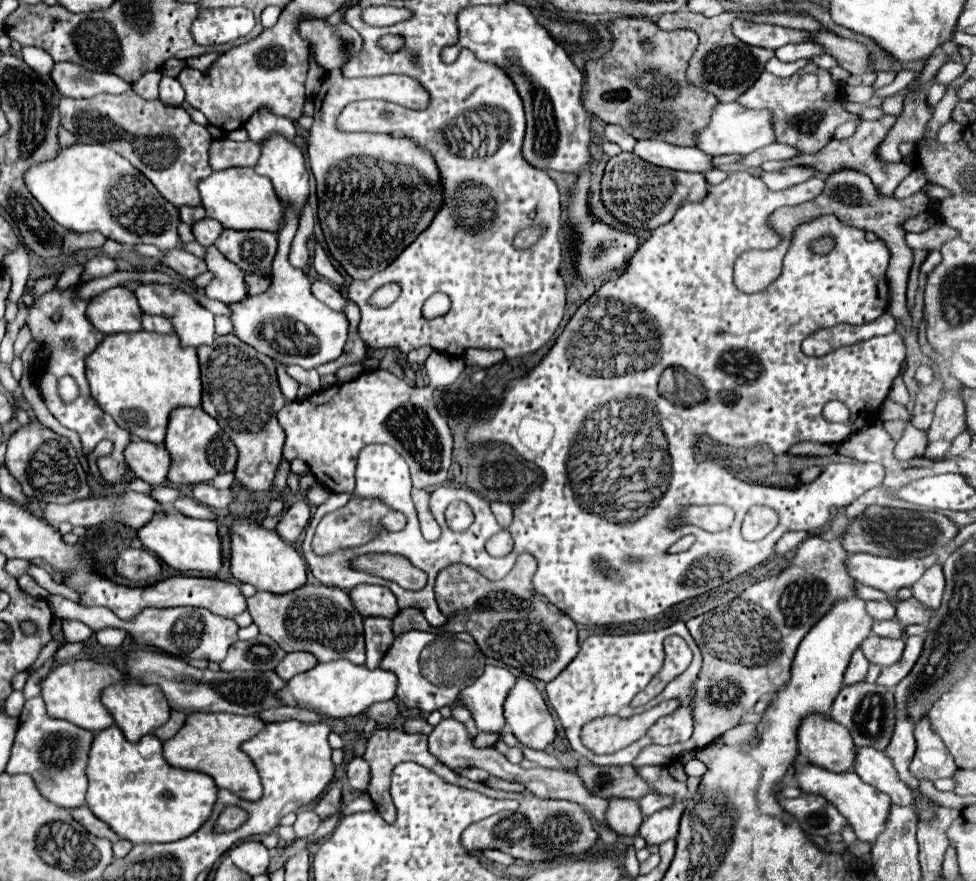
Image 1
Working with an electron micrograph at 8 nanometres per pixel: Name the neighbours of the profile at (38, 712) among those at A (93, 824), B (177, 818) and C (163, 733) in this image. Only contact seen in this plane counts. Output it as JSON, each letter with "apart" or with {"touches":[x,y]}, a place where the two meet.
{"A":{"touches":[77,806]},"B":{"touches":[84,769]},"C":"apart"}

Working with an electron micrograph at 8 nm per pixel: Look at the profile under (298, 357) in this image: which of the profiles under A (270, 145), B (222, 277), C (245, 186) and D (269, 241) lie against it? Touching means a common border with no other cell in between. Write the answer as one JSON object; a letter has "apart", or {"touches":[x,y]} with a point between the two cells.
{"A":{"touches":[293,211]},"B":{"touches":[238,301]},"C":{"touches":[282,221]},"D":{"touches":[275,252]}}

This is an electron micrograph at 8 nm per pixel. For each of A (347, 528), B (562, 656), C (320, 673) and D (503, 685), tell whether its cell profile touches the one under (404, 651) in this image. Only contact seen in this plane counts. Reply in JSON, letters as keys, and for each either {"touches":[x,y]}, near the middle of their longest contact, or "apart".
{"A":"apart","B":{"touches":[479,648]},"C":{"touches":[394,674]},"D":{"touches":[473,681]}}

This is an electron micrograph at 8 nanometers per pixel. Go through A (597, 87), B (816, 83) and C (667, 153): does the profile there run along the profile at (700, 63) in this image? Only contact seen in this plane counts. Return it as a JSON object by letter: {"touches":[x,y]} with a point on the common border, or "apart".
{"A":{"touches":[689,58]},"B":{"touches":[751,85]},"C":"apart"}

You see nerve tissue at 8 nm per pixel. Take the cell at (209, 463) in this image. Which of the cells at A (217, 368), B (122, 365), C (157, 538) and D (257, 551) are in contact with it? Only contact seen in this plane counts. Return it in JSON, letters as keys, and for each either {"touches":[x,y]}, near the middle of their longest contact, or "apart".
{"A":{"touches":[224,432]},"B":{"touches":[170,413]},"C":"apart","D":"apart"}

